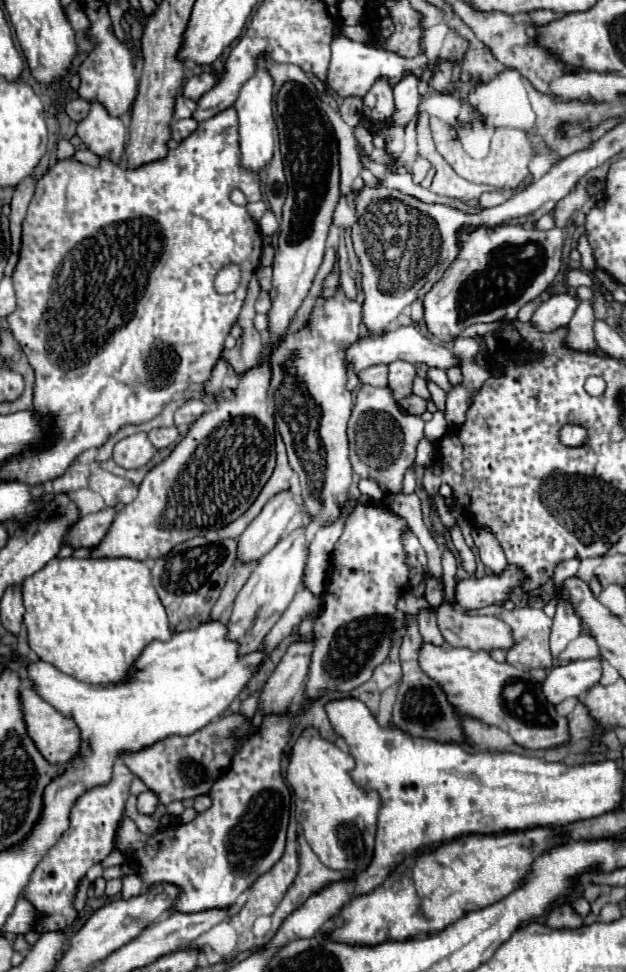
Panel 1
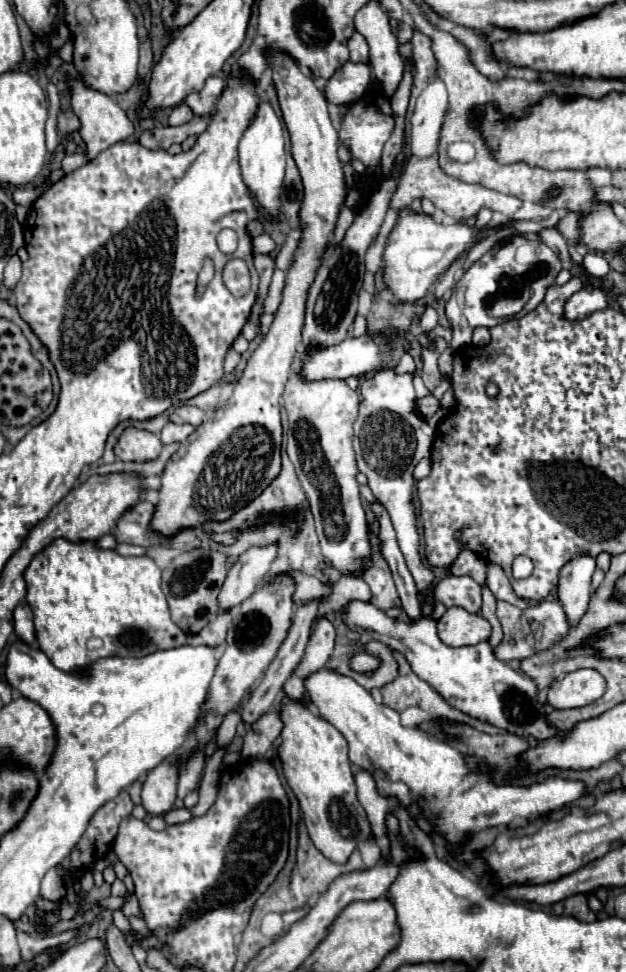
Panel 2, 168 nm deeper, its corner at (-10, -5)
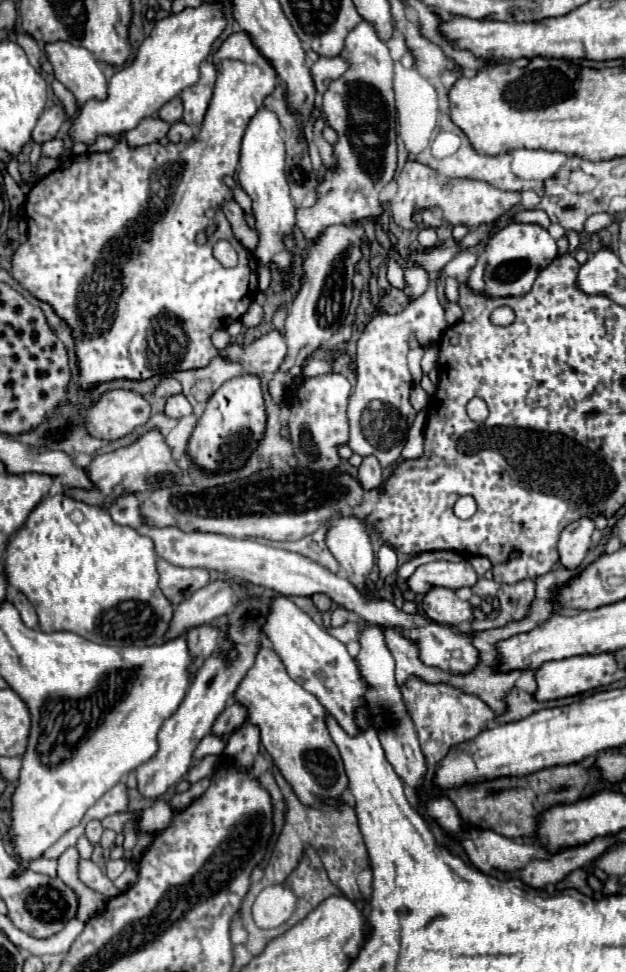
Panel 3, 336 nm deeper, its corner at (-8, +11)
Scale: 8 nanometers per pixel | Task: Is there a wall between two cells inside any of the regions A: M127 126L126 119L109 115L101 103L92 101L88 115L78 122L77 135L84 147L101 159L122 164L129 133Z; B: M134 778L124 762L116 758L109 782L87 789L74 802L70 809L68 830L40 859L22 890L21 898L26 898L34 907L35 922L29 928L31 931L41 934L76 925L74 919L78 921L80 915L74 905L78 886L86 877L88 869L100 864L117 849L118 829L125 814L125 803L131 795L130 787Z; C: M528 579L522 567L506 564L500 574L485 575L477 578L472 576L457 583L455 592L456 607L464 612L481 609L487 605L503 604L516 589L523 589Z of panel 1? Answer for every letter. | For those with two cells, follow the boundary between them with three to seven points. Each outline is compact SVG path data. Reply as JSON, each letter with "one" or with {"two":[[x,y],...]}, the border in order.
{"A":"one","B":"one","C":"one"}

